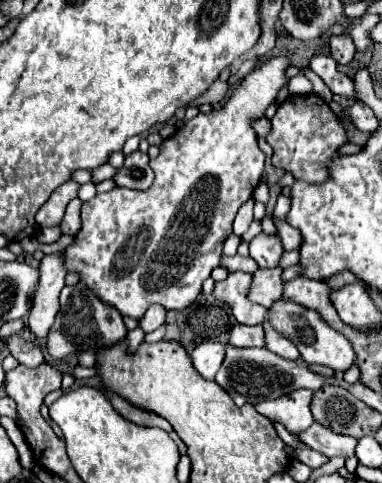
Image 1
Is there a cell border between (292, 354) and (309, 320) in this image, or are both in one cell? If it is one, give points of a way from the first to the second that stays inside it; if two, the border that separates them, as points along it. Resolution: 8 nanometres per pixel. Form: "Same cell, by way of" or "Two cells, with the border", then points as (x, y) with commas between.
Two cells, with the border (267, 316), (272, 322), (274, 329), (296, 345), (298, 351), (300, 351), (300, 359)

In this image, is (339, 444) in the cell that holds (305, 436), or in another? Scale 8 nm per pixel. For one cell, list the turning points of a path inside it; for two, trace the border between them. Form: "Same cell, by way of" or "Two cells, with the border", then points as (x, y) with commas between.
Same cell, by way of (320, 430)

